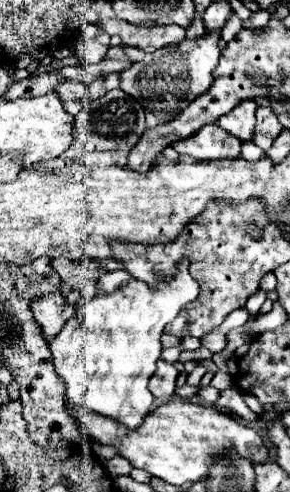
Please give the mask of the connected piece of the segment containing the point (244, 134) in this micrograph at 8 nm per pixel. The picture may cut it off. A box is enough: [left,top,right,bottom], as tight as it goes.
[218,99,256,141]

